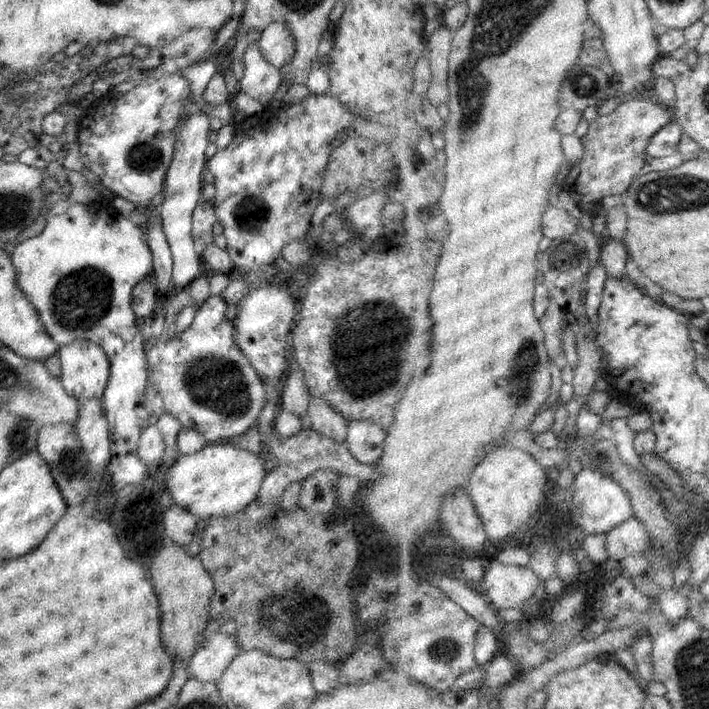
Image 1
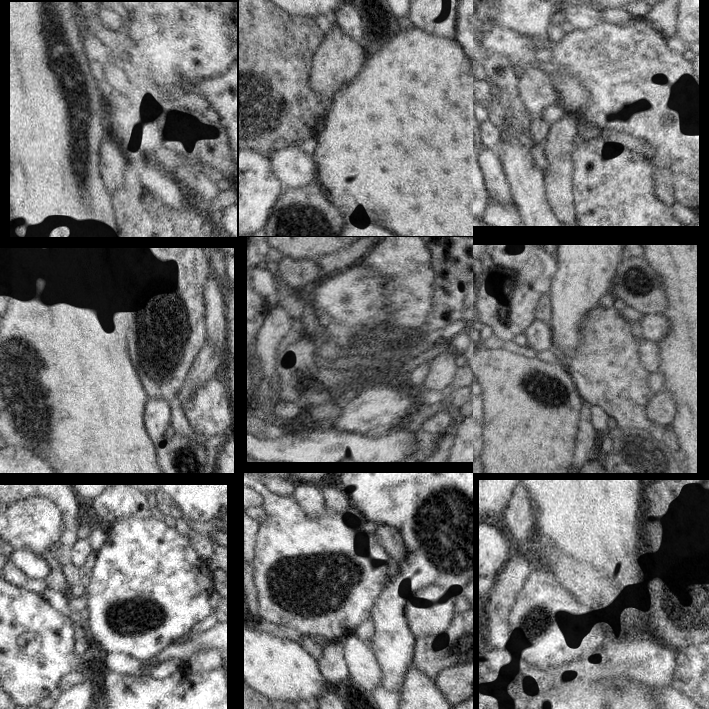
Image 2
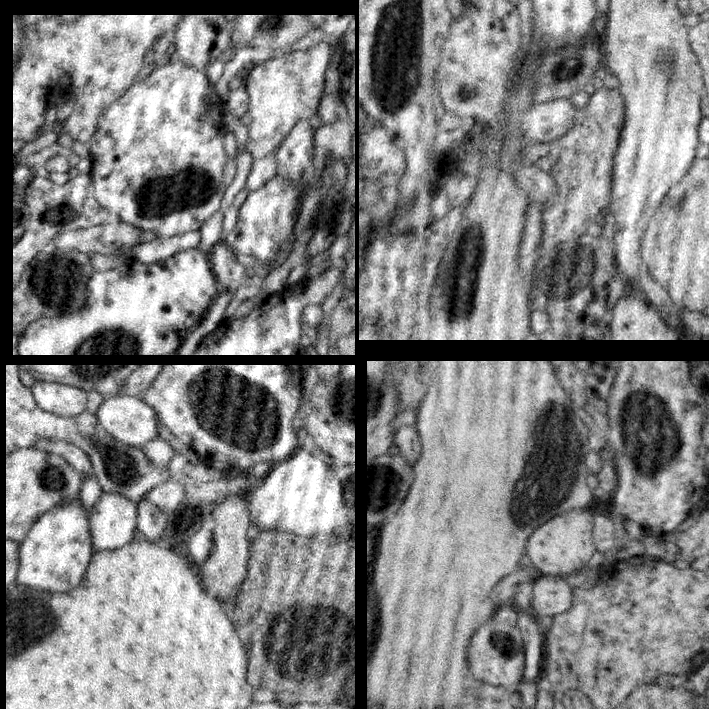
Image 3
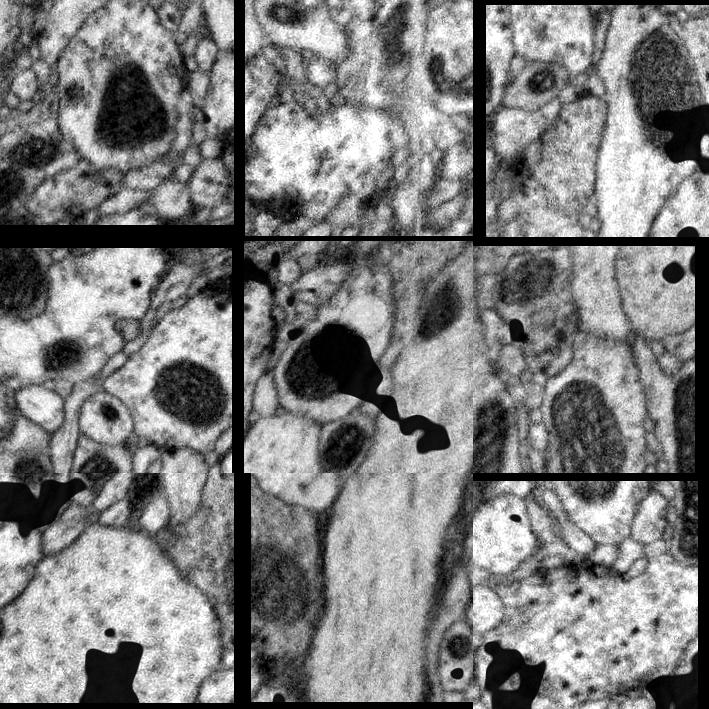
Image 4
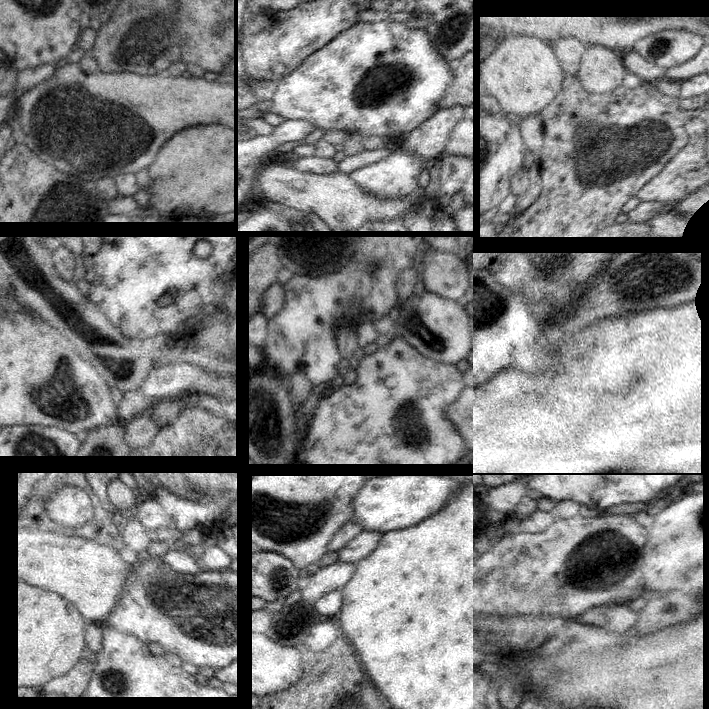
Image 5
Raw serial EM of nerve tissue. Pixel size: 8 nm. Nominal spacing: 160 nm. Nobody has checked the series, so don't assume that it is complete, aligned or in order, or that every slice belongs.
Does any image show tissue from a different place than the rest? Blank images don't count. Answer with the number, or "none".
none

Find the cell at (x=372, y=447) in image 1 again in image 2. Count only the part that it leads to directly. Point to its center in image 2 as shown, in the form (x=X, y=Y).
(x=158, y=413)

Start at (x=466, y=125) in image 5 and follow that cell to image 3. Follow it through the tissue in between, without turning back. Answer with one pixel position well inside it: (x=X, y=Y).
(x=228, y=273)

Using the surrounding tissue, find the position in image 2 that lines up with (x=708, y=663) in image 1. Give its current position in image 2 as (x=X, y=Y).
(x=500, y=124)

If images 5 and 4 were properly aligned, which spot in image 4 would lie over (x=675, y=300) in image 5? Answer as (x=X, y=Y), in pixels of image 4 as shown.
(x=308, y=697)

